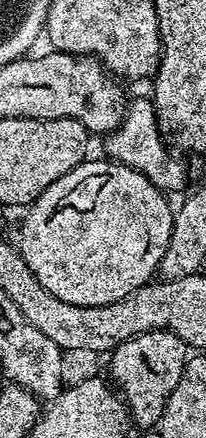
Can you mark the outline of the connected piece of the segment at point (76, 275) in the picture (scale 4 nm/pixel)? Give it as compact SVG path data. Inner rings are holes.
M83 160L57 183L45 187L41 195L26 206L17 248L29 263L29 271L57 299L74 305L104 305L125 299L137 287L147 284L159 272L159 264L169 247L175 214L168 194L155 186L141 171L125 167L119 161Z

